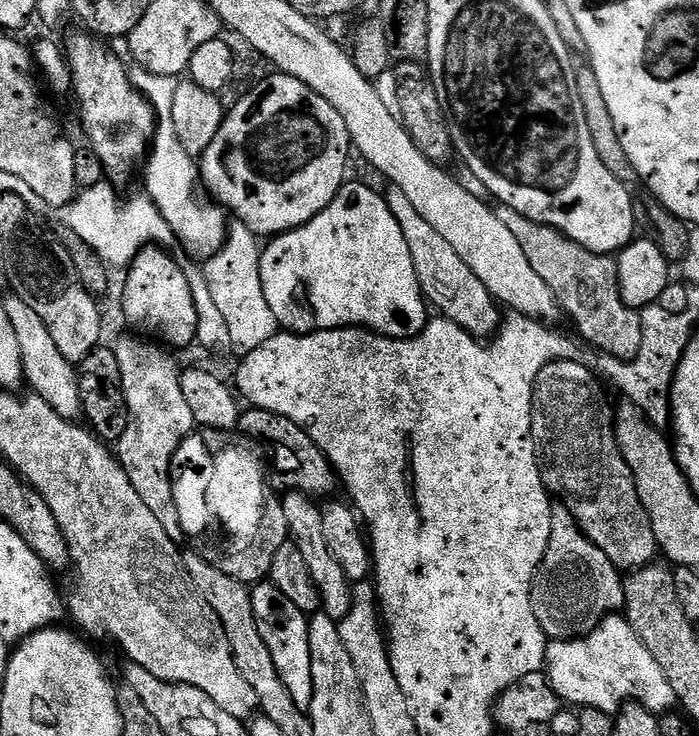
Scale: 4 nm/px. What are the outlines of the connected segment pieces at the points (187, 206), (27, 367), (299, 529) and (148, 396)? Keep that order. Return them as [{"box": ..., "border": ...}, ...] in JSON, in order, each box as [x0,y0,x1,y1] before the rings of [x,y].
[{"box":[110,36,229,264],"border":[[[125,36],[111,39],[110,50],[128,69],[128,77],[152,104],[157,118],[156,136],[147,157],[145,193],[157,206],[161,216],[174,232],[178,246],[184,250],[188,260],[197,264],[207,263],[228,240],[229,219],[225,209],[198,194],[200,188],[199,163],[191,156],[178,138],[174,123],[174,97],[179,79],[174,76],[154,75],[135,63],[129,40]]]},{"box":[2,294,84,422],"border":[[[14,294],[3,297],[2,303],[6,308],[6,318],[18,334],[18,350],[22,350],[22,366],[24,378],[29,388],[35,395],[40,396],[62,418],[73,422],[81,419],[84,407],[80,397],[80,378],[77,369],[58,351],[54,338],[50,338],[50,330],[42,323],[42,318],[22,298]]]},{"box":[282,492,353,622],"border":[[[305,492],[283,493],[282,503],[291,543],[296,544],[298,551],[306,558],[306,567],[314,577],[314,586],[318,586],[321,609],[329,618],[339,622],[346,618],[346,614],[350,614],[353,585],[346,578],[346,574],[342,574],[342,566],[338,566],[334,554],[330,554],[330,546],[326,546],[326,537],[322,534],[321,505]]]},{"box":[114,339,197,542],"border":[[[135,339],[114,344],[128,407],[128,429],[118,442],[118,459],[126,470],[126,478],[130,478],[130,486],[138,490],[142,502],[146,502],[154,518],[158,518],[162,530],[166,530],[172,540],[180,542],[185,535],[179,522],[169,472],[175,451],[186,437],[193,434],[197,422],[182,394],[181,365],[176,365],[159,343]]]}]

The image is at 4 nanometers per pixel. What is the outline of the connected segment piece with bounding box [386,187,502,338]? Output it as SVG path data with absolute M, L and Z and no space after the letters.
M389 187L386 199L390 206L390 214L398 221L398 227L402 229L402 238L406 238L406 246L410 250L410 258L414 262L414 274L418 274L420 289L424 291L424 299L433 309L436 308L441 317L452 320L462 330L477 338L491 338L500 331L502 323L501 305L492 297L490 290L482 286L478 274L462 262L462 257L454 251L454 246L418 214L406 194L402 190Z

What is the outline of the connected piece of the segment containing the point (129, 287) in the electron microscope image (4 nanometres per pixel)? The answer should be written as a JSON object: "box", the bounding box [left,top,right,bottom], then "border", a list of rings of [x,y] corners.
{"box":[124,247,198,349],"border":[[[144,247],[127,266],[128,277],[124,280],[124,320],[130,327],[137,328],[141,337],[151,338],[169,349],[184,348],[187,344],[197,343],[198,310],[195,309],[185,269],[167,254],[169,253],[163,247]]]}

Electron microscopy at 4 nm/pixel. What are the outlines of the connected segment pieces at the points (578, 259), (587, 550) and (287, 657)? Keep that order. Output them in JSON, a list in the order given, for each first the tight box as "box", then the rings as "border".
[{"box":[496,208,644,362],"border":[[[496,208],[498,218],[518,238],[530,266],[538,273],[538,278],[546,282],[560,303],[560,311],[572,319],[574,327],[580,331],[579,339],[585,345],[593,344],[600,352],[613,356],[616,362],[634,359],[642,350],[644,322],[637,309],[622,302],[622,290],[618,286],[618,266],[611,255],[603,256],[597,252],[578,246],[570,237],[556,229],[534,222],[513,208]]]},{"box":[532,506,624,640],"border":[[[563,506],[553,507],[550,518],[550,542],[546,554],[532,582],[532,609],[538,626],[545,636],[553,640],[582,640],[589,636],[601,620],[617,615],[624,607],[624,580],[616,568],[586,538],[570,510]]]},{"box":[251,582,314,709],"border":[[[261,582],[251,589],[254,618],[258,622],[258,634],[262,634],[262,642],[266,642],[266,650],[270,650],[270,658],[274,658],[274,666],[278,666],[278,678],[286,690],[290,690],[290,698],[299,708],[308,709],[314,698],[314,678],[310,674],[310,634],[308,633],[309,617],[305,616],[282,590],[278,590],[271,582]]]}]

